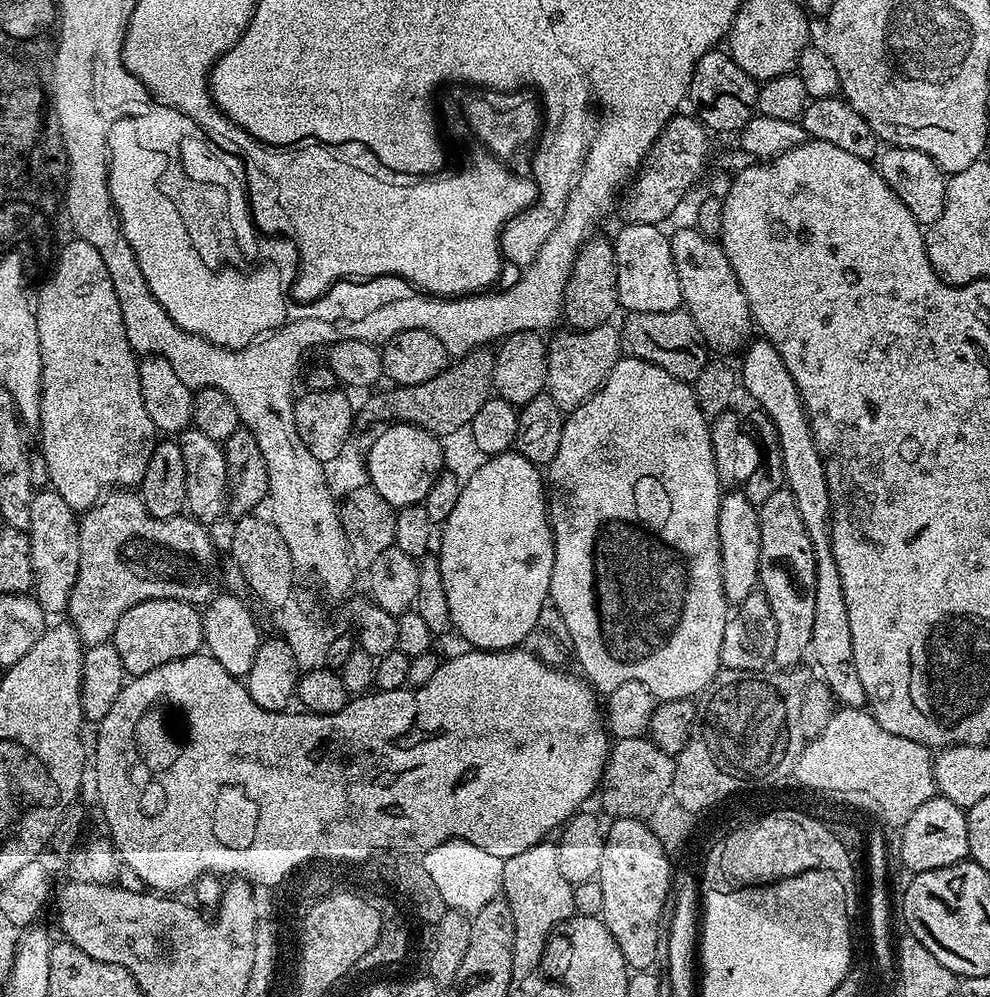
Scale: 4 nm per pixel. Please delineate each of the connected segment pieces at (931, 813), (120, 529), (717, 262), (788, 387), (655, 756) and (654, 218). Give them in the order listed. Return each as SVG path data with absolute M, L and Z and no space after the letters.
M937 794L922 802L922 806L918 806L918 810L914 810L914 814L910 814L908 821L902 825L900 833L900 860L909 868L909 873L933 872L969 859L965 809L959 808L945 796Z
M112 490L103 498L96 501L94 507L89 508L87 512L79 517L80 522L80 573L76 579L74 590L68 599L66 609L67 615L70 617L71 623L74 625L80 639L85 645L107 644L111 641L114 630L118 626L118 618L122 618L122 614L126 614L126 610L130 610L130 606L138 606L147 600L185 600L188 604L197 606L207 605L208 601L213 600L221 591L220 588L220 560L216 557L216 548L212 545L212 540L208 537L209 529L200 521L192 519L191 515L181 514L163 520L162 518L154 518L146 510L146 506L140 501L139 495L132 490Z
M695 226L678 229L671 233L670 239L678 282L682 286L683 307L694 318L702 338L713 353L739 353L749 343L754 325L746 294L730 266L730 258L726 258L724 248L715 239L701 234Z
M763 338L753 339L743 349L743 356L744 361L738 364L738 376L742 381L743 391L745 388L756 399L755 407L768 415L778 430L778 442L784 467L784 483L794 494L794 502L798 502L798 511L802 514L802 523L806 526L806 534L810 534L810 546L814 546L816 585L814 586L814 634L810 649L811 659L816 659L816 664L820 667L819 679L835 694L837 701L843 707L864 708L868 699L866 690L862 690L862 681L858 679L858 670L854 666L854 645L850 639L850 614L846 614L846 598L842 596L842 578L838 578L838 566L834 566L832 503L828 493L824 463L812 437L812 431L808 425L808 415L804 413L804 403L798 394L798 386L794 386L794 378L790 378L790 370L786 370L786 362L782 362L782 354L778 354L778 350L774 350L771 342Z
M639 736L638 738L622 738L621 740L616 740L615 743L611 745L610 751L608 753L608 760L604 763L604 774L600 777L600 783L598 785L599 795L604 795L601 798L600 804L605 808L606 811L609 812L609 817L612 818L638 818L639 815L648 816L650 814L650 810L653 809L653 805L656 804L656 801L660 798L660 794L664 792L664 788L668 786L668 780L671 779L672 773L676 770L676 762L673 757L667 756L657 744L653 743L650 738L645 738L643 736Z
M691 118L688 122L675 120L649 160L649 169L645 169L640 184L632 190L632 196L619 203L621 221L624 224L663 225L663 220L679 206L684 191L691 186L691 172L696 176L703 174L708 164L708 142L710 136L702 130L699 119Z

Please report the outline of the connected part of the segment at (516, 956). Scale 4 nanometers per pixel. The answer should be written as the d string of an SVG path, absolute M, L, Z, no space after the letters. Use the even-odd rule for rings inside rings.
M541 842L514 854L514 858L504 861L502 875L502 898L514 914L514 942L512 943L513 981L528 980L536 972L536 967L544 960L548 939L552 931L559 929L564 921L574 914L573 885L566 882L558 867L558 850L555 843Z

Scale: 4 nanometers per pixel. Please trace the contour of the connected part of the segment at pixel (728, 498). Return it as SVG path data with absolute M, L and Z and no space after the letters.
M728 490L721 495L718 506L718 542L722 558L722 582L729 605L740 605L747 596L757 591L760 583L760 510L746 498L743 491Z

